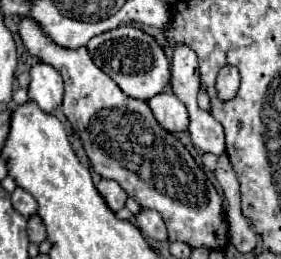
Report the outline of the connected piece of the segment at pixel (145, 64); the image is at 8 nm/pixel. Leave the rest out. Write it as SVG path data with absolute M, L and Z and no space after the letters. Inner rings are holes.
M119 25L117 29L105 31L101 35L95 35L87 43L87 51L93 59L93 63L103 69L125 95L135 99L151 99L151 95L157 95L163 91L171 81L171 69L169 59L163 51L163 47L155 41L155 37L147 35L145 31L133 27L133 25Z

